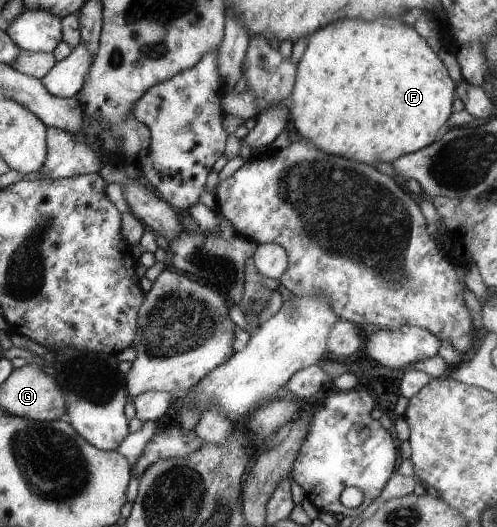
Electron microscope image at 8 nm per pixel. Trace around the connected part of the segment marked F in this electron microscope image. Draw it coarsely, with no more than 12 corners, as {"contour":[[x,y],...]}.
{"contour":[[402,20],[309,36],[299,137],[368,165],[438,138],[454,81]]}

